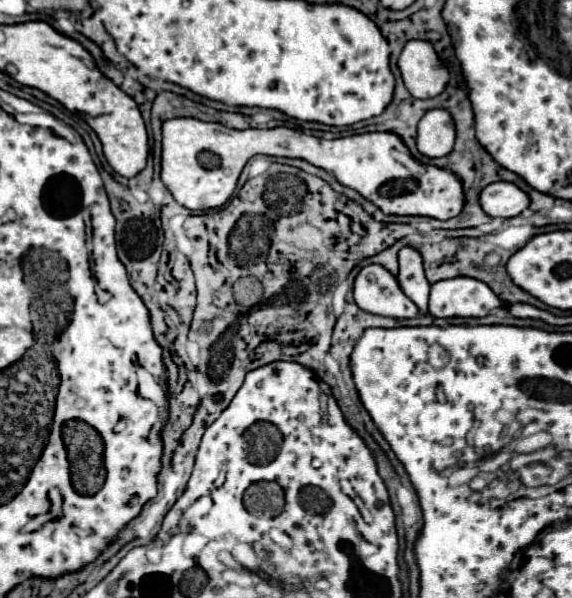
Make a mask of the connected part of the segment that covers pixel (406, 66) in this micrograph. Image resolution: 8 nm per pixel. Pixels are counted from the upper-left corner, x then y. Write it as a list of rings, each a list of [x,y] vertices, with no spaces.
[[[408,41],[398,57],[404,85],[416,99],[430,99],[446,87],[446,69],[438,65],[434,49],[426,41]]]

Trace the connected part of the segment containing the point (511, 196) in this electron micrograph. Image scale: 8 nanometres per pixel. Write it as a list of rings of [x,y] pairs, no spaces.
[[[506,181],[488,185],[480,193],[480,207],[490,217],[516,217],[528,209],[528,203],[530,199],[526,197],[526,193],[522,193],[522,189]]]

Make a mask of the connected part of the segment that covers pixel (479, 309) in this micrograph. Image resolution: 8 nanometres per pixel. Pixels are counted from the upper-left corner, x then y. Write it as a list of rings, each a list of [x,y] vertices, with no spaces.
[[[454,277],[436,281],[430,289],[430,313],[434,317],[484,317],[502,301],[482,281]]]

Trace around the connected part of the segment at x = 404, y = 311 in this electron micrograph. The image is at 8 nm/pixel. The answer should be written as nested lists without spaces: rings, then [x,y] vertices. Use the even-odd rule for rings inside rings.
[[[368,265],[364,267],[356,281],[354,281],[354,299],[358,299],[358,307],[374,313],[374,315],[384,315],[384,317],[396,317],[396,319],[404,319],[404,317],[416,317],[418,315],[418,307],[402,293],[398,281],[394,275],[386,273],[386,269],[382,269],[382,265]]]

